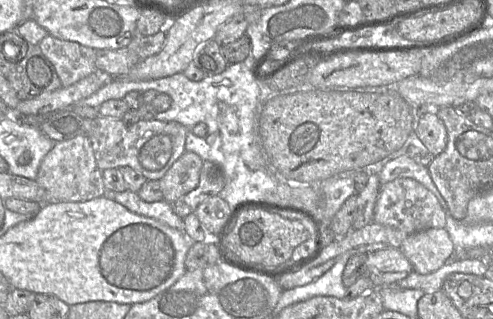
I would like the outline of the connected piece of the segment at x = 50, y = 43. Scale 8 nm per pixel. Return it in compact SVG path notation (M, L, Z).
M50 34L38 44L53 64L62 86L70 86L94 73L97 50L77 42L58 39Z

